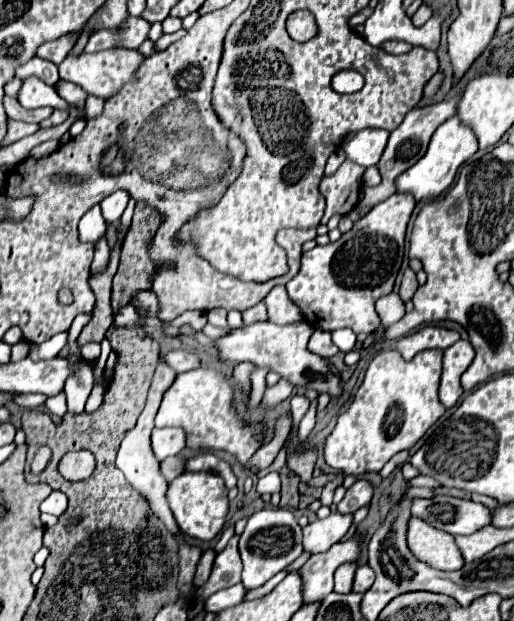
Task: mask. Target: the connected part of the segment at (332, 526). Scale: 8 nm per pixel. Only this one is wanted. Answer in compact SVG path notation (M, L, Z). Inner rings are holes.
M332 512L324 520L310 522L304 528L304 550L312 552L312 554L328 550L332 544L336 544L344 538L348 528L352 526L352 520L354 520L354 514Z

